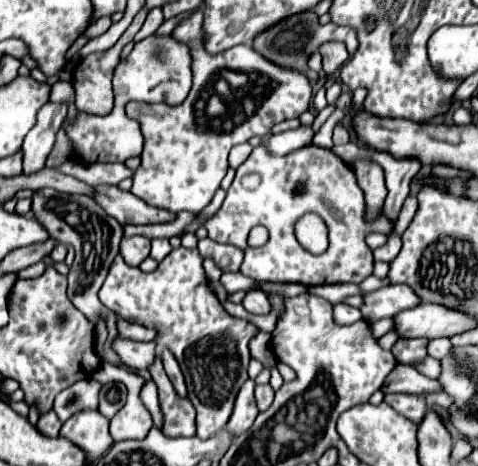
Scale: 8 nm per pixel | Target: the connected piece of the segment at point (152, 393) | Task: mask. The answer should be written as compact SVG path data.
M152 380L142 388L142 402L146 402L146 408L152 414L152 420L158 430L162 430L162 412L160 412L160 402L158 402L158 388Z

